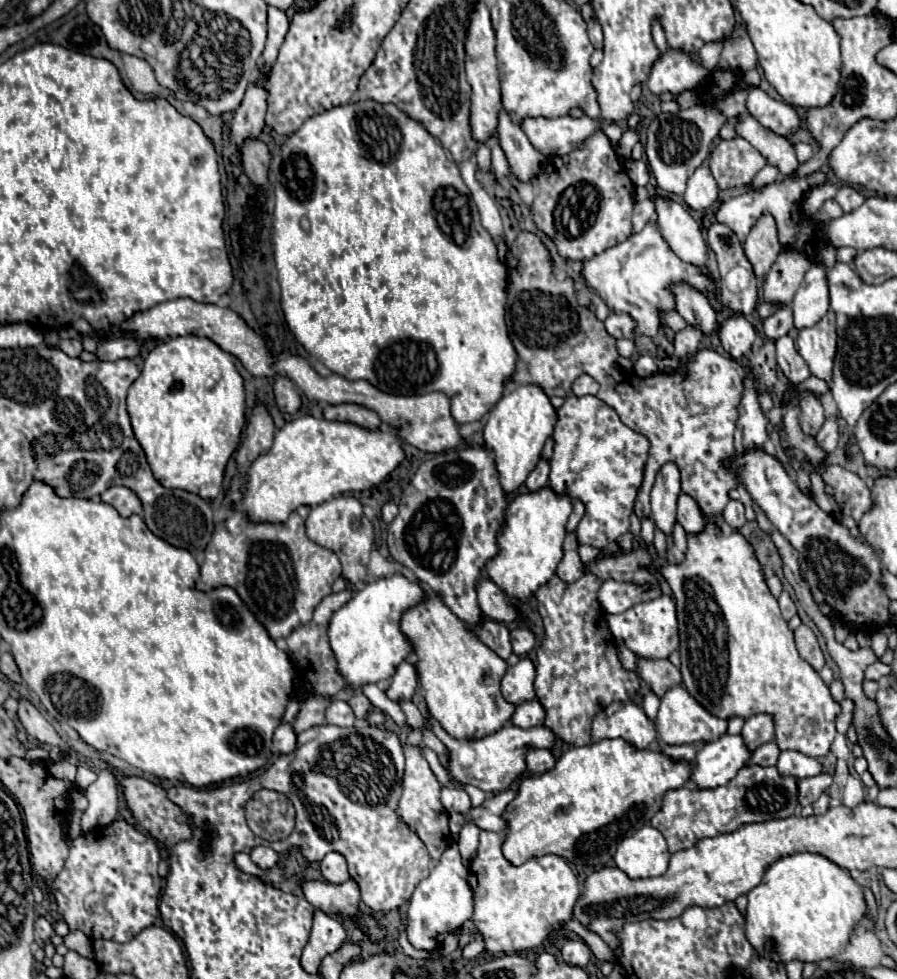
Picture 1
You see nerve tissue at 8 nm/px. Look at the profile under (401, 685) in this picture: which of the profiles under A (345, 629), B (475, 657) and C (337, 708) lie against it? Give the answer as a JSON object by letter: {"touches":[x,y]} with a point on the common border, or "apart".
{"A":{"touches":[396,670]},"B":{"touches":[418,675]},"C":"apart"}

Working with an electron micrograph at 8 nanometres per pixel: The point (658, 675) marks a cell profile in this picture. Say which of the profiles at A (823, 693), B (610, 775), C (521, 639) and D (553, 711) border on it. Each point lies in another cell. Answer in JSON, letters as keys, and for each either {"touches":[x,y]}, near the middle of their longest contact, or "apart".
{"A":{"touches":[681,675]},"B":"apart","C":"apart","D":{"touches":[638,677]}}

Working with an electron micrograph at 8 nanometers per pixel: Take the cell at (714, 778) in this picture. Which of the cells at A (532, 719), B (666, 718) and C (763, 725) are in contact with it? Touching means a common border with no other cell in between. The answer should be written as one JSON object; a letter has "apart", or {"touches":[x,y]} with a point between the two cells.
{"A":"apart","B":{"touches":[718,738]},"C":{"touches":[744,742]}}

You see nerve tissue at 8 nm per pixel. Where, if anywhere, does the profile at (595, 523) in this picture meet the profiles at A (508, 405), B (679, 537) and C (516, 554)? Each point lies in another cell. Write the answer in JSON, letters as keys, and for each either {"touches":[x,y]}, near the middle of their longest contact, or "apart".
{"A":{"touches":[555,422]},"B":"apart","C":{"touches":[561,492]}}

